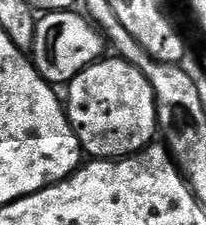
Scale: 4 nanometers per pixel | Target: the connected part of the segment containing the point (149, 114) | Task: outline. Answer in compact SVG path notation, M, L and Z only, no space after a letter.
M117 56L103 57L68 84L64 105L83 151L94 160L129 158L155 141L158 105L152 84L132 64Z

